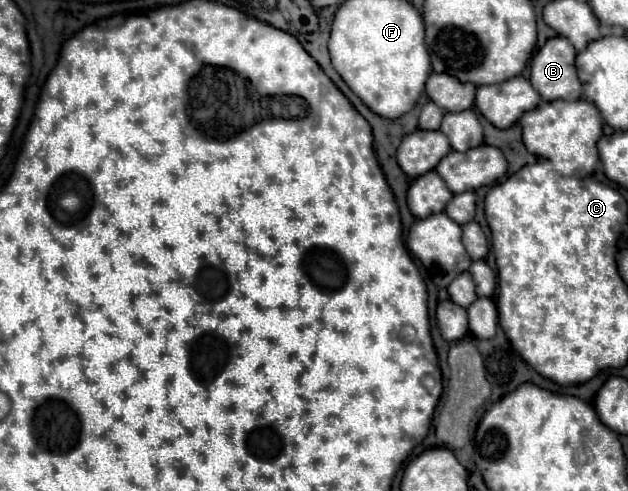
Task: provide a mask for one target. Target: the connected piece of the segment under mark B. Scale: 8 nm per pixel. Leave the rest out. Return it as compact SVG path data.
M565 37L549 39L531 61L531 85L545 101L581 97L581 83L575 71L577 51Z

